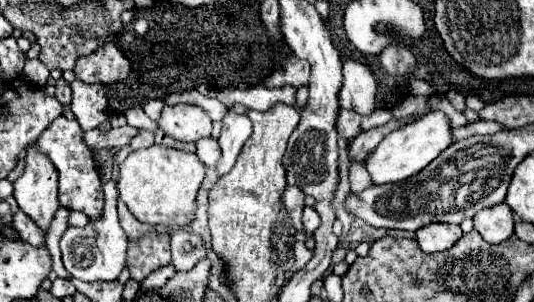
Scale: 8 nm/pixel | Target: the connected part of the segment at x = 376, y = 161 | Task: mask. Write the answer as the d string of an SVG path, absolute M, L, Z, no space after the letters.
M431 111L425 117L399 127L397 131L389 133L379 147L367 159L367 171L375 185L383 183L397 183L417 175L423 167L427 167L441 151L445 151L453 143L453 127L451 119L443 111Z

